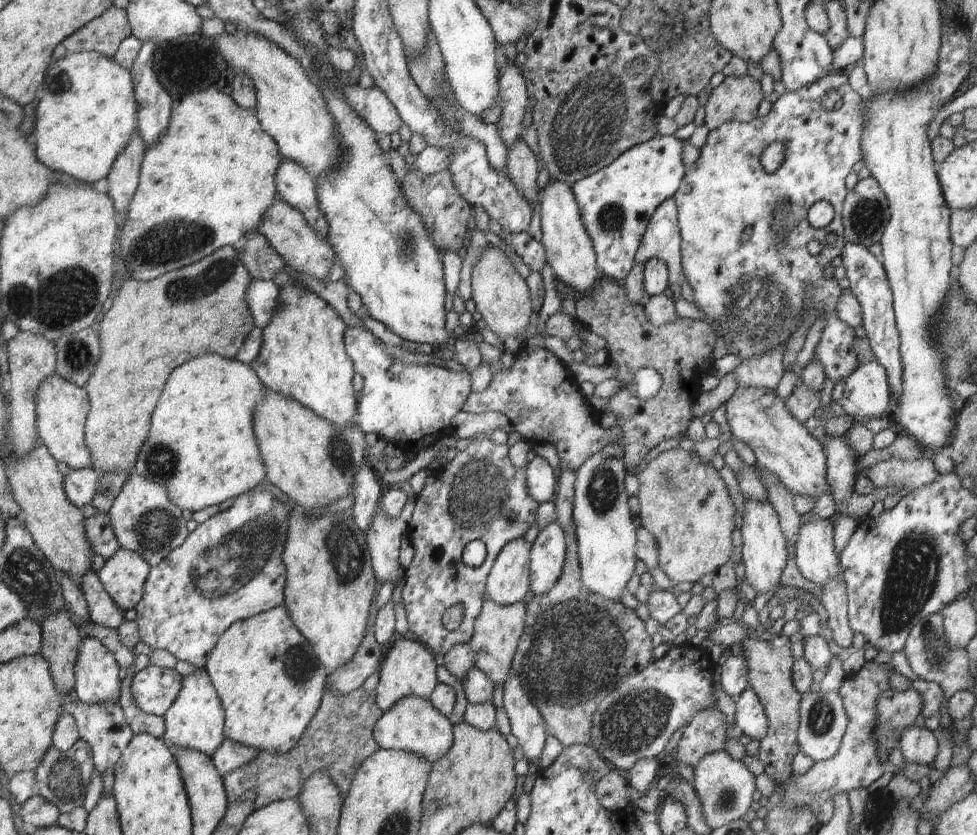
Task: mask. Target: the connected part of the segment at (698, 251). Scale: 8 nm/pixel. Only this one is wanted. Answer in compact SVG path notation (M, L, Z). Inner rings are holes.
M830 72L825 74L819 81L813 82L811 85L803 86L795 91L786 91L776 100L776 102L772 103L770 112L763 117L756 117L751 122L747 123L739 123L736 121L730 121L720 126L717 126L715 129L712 129L706 139L705 144L701 149L699 149L700 154L698 160L687 167L685 175L682 177L680 181L680 186L678 190L673 194L676 206L677 206L677 217L679 222L680 236L681 236L681 265L683 268L683 273L690 283L690 286L694 290L694 300L696 306L706 314L706 316L710 317L710 324L712 324L711 319L718 320L718 322L724 324L722 327L724 331L719 333L719 335L724 335L724 338L727 338L727 343L731 344L731 353L737 354L742 360L746 360L748 357L762 354L764 351L768 349L773 349L778 345L782 345L785 347L785 344L788 342L790 336L798 329L799 326L799 316L805 312L803 309L804 301L808 302L807 304L810 307L813 307L819 312L820 316L824 317L826 320L826 326L822 332L822 336L820 341L818 342L814 357L816 357L821 365L824 367L825 375L832 380L835 384L838 382L844 382L845 378L858 366L860 366L860 362L856 358L857 355L854 353L854 342L856 341L854 329L851 326L848 326L843 320L838 318L836 314L836 305L838 299L841 295L841 289L838 285L838 282L835 278L828 279L824 278L822 275L822 271L826 266L830 266L831 260L836 258L836 256L840 255L842 252L842 247L844 243L847 241L844 236L843 224L841 221L842 215L841 210L844 204L844 199L846 198L848 190L846 189L846 185L844 179L848 174L852 173L852 165L856 164L859 160L863 158L863 152L860 148L860 137L862 134L862 129L865 121L865 107L863 106L863 100L860 97L858 91L855 91L850 87L848 83L848 75L847 74L838 74L836 72ZM830 90L836 90L842 97L843 104L842 107L838 110L828 111L826 108L822 107L822 98L824 98L824 94L828 94ZM773 142L785 142L785 153L783 158L783 163L780 165L780 168L773 173L767 173L764 170L764 167L761 163L761 154L763 150L766 150ZM818 200L827 200L834 207L835 215L834 220L825 226L824 228L817 229L814 228L806 218L808 214L808 209L814 204L818 202ZM784 201L791 204L791 210L787 215L787 218L780 223L775 220L773 216L773 210L776 205L781 205ZM829 234L835 234L837 237L837 242L835 245L827 245L826 237ZM810 240L818 240L823 246L822 250L815 256L811 256L806 249L808 246L808 242Z

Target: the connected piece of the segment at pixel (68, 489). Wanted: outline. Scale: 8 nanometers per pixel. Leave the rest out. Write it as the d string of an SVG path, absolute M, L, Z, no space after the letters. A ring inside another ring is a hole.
M92 467L70 469L63 476L63 487L68 500L80 510L82 506L90 504L96 494L96 487L100 475Z

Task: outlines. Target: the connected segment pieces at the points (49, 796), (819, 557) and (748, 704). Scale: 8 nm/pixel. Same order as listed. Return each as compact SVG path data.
M78 739L66 752L50 747L35 768L37 794L51 802L61 813L82 807L95 764L89 744Z
M828 519L802 521L795 542L796 566L806 580L820 586L842 575L839 556L834 546L833 524Z
M752 688L735 699L735 726L741 733L761 741L769 729L768 719L758 696Z

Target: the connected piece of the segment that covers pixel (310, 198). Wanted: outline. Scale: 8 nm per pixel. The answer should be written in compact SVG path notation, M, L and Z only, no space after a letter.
M286 159L275 172L275 185L278 198L296 207L322 239L327 238L328 225L324 213L318 208L316 180L302 165Z

